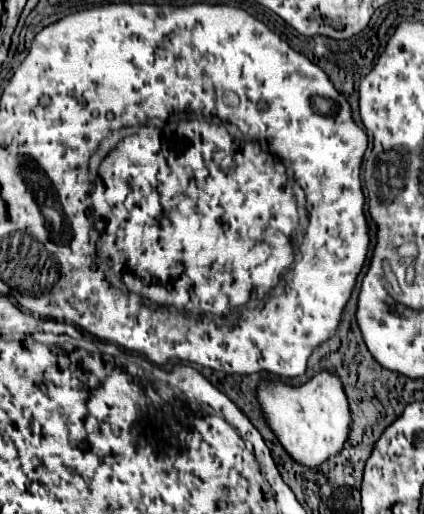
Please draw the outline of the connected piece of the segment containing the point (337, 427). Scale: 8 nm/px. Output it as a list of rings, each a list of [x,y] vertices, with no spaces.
[[[322,370],[320,374],[312,376],[308,382],[300,386],[274,380],[268,374],[264,374],[256,388],[256,398],[260,402],[266,424],[276,434],[286,454],[300,466],[320,468],[332,456],[338,456],[350,438],[350,400],[340,376],[336,376],[334,372]]]

